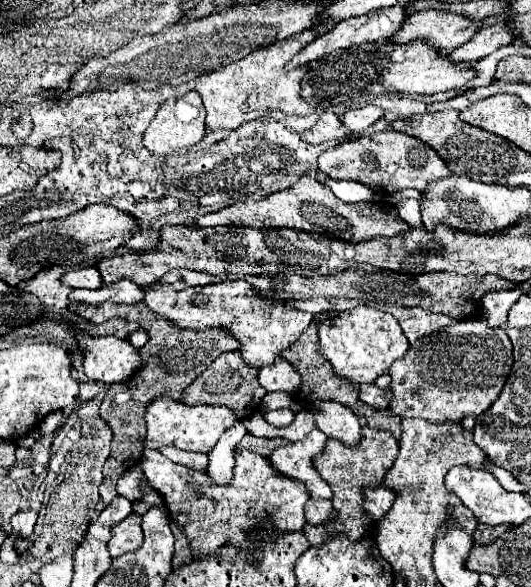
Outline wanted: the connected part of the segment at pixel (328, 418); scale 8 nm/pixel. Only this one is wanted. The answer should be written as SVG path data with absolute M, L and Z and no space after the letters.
M317 402L311 406L315 424L329 438L343 442L345 446L357 446L361 442L361 426L357 416L339 402Z

